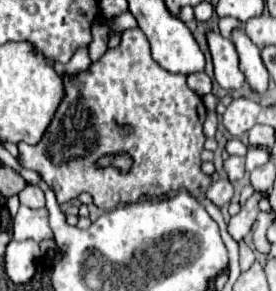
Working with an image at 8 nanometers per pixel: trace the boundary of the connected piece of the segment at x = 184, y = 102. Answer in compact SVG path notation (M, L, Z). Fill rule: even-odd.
M140 28L126 30L120 36L120 44L116 48L106 50L106 54L92 62L86 72L64 74L64 98L46 130L42 140L34 146L20 142L20 164L24 168L36 170L42 174L46 184L54 190L58 204L78 198L82 192L92 194L94 204L102 210L114 210L120 204L138 202L142 196L164 196L168 192L176 192L186 188L192 196L196 196L210 216L222 226L220 210L206 200L206 186L212 182L210 176L202 172L200 152L204 150L206 136L202 132L202 124L206 120L206 108L202 98L186 86L184 74L170 74L162 70L154 58L150 56L150 46L146 34ZM108 154L128 154L132 158L132 168L128 172L120 172L114 166L96 168L96 160Z

